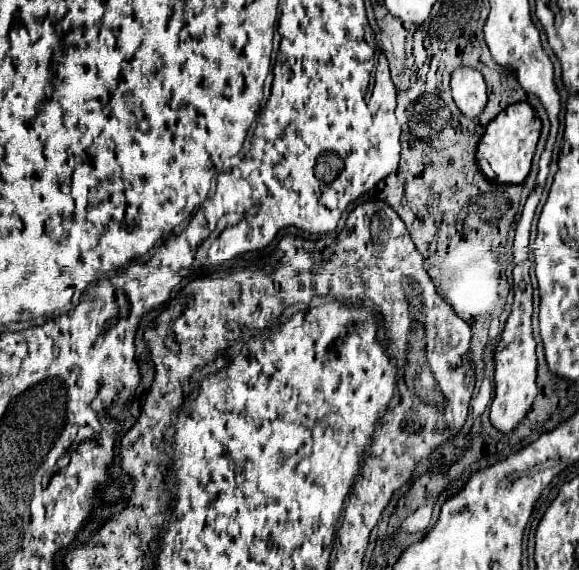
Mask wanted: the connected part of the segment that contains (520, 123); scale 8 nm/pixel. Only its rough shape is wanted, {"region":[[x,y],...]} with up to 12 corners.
{"region":[[527,102],[489,122],[477,148],[495,174],[521,184],[541,120]]}

